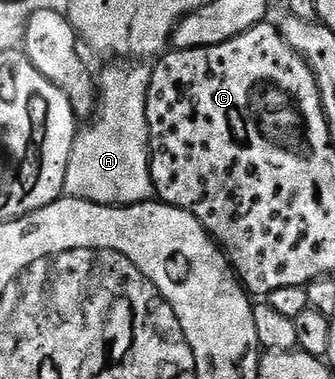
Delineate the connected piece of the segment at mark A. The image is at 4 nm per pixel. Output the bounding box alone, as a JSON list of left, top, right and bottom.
[64,61,154,207]

